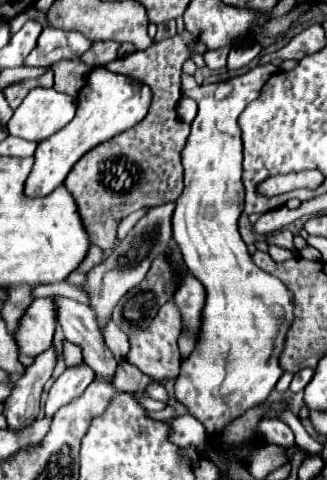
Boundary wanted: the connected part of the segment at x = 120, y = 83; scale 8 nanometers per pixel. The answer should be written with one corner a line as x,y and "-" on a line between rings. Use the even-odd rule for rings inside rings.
103,66
93,68
87,76
87,84
81,88
77,96
77,114
51,138
39,142
35,150
35,164
25,182
27,196
47,196
51,190
63,184
65,176
73,168
73,164
87,154
91,148
115,138
117,134
129,130
131,126
139,124
143,116
147,116
151,106
151,88
147,84
139,84
129,76
115,74

